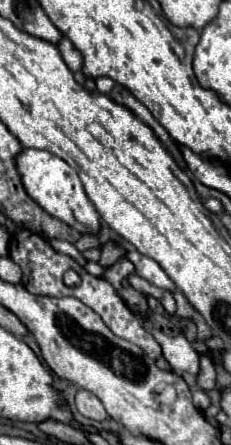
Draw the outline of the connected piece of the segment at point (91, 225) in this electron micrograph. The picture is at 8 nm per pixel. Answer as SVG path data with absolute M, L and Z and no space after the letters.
M23 149L17 155L17 167L21 173L21 181L25 185L25 191L31 199L35 199L49 215L61 219L69 227L77 229L79 233L93 233L97 235L101 229L101 217L95 211L95 205L85 195L85 189L81 185L81 179L73 167L69 167L61 157L51 155L49 151L39 149Z

